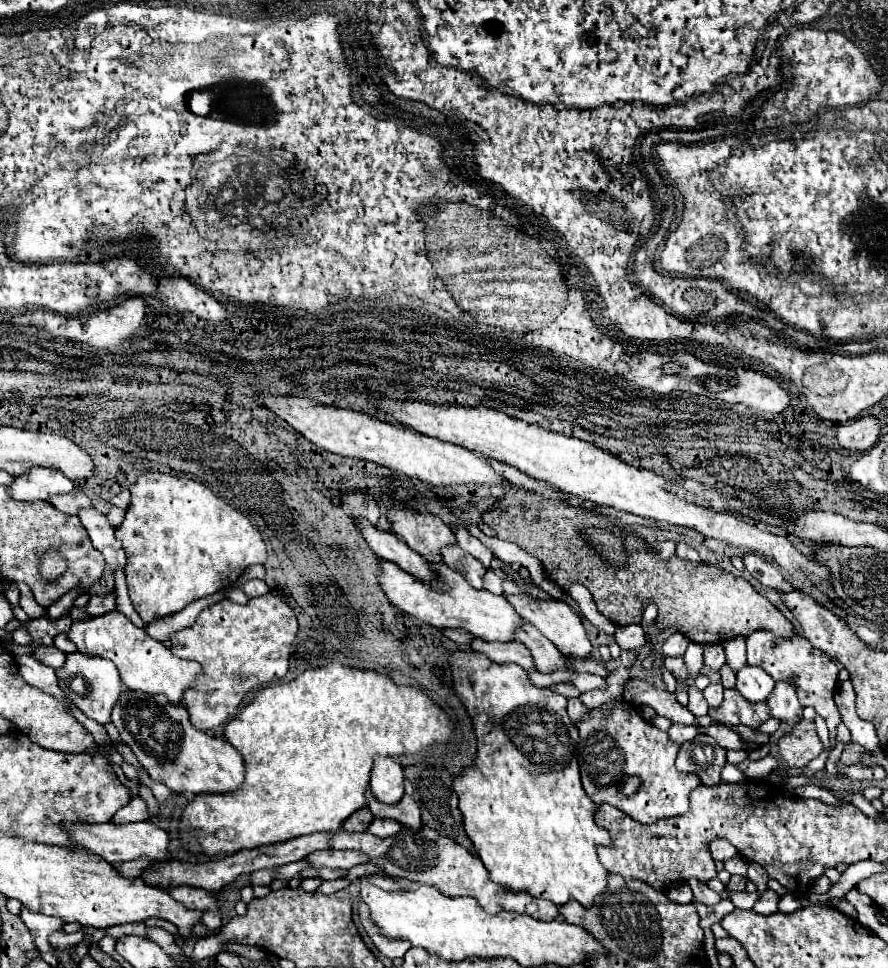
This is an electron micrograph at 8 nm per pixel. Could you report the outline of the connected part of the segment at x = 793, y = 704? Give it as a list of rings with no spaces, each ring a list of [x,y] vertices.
[[[776,683],[770,699],[766,699],[770,707],[770,717],[778,721],[796,721],[802,713],[802,705],[796,695],[796,687],[790,683]]]

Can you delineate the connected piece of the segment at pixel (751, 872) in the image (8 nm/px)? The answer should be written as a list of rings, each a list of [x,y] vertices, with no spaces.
[[[748,861],[748,879],[752,879],[752,881],[756,883],[756,887],[758,887],[758,891],[760,891],[760,893],[764,893],[764,891],[766,891],[768,875],[766,875],[766,871],[764,871],[758,863]]]

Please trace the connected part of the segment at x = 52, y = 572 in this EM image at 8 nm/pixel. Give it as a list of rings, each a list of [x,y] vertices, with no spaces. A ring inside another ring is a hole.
[[[46,551],[46,555],[42,555],[42,577],[46,579],[46,581],[52,581],[52,579],[56,579],[58,575],[62,575],[64,573],[64,569],[66,569],[66,563],[62,561],[62,555],[58,553],[58,551]]]

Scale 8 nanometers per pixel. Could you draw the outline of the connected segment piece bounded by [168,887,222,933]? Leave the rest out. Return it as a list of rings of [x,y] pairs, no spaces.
[[[170,887],[168,893],[172,899],[184,903],[184,907],[194,909],[194,911],[202,911],[204,913],[202,923],[212,933],[216,933],[220,929],[222,913],[220,913],[220,905],[212,893],[208,893],[206,889],[194,889],[194,887]]]

